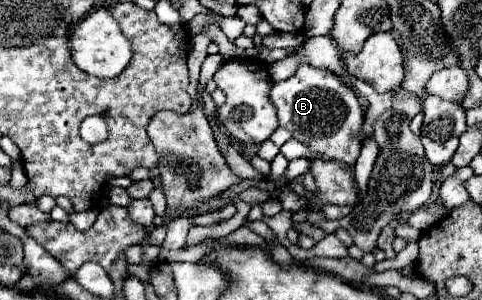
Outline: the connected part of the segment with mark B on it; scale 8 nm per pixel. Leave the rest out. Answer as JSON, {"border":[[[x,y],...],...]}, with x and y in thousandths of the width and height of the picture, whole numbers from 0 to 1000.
{"border":[[[622,213],[606,260],[564,280],[560,333],[573,353],[581,420],[602,433],[614,467],[647,487],[647,500],[672,527],[734,553],[751,487],[739,467],[739,447],[751,420],[755,373],[730,293],[676,233]]]}

